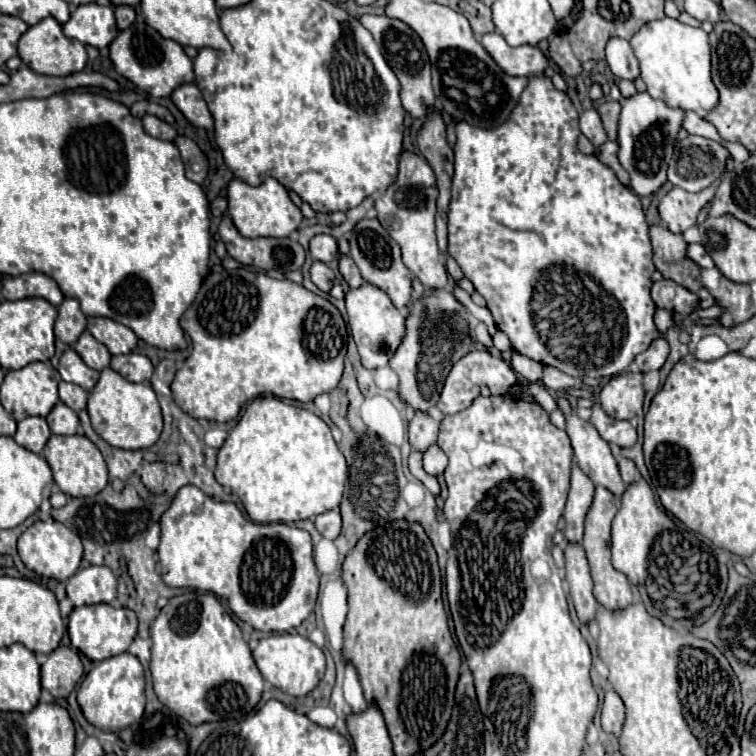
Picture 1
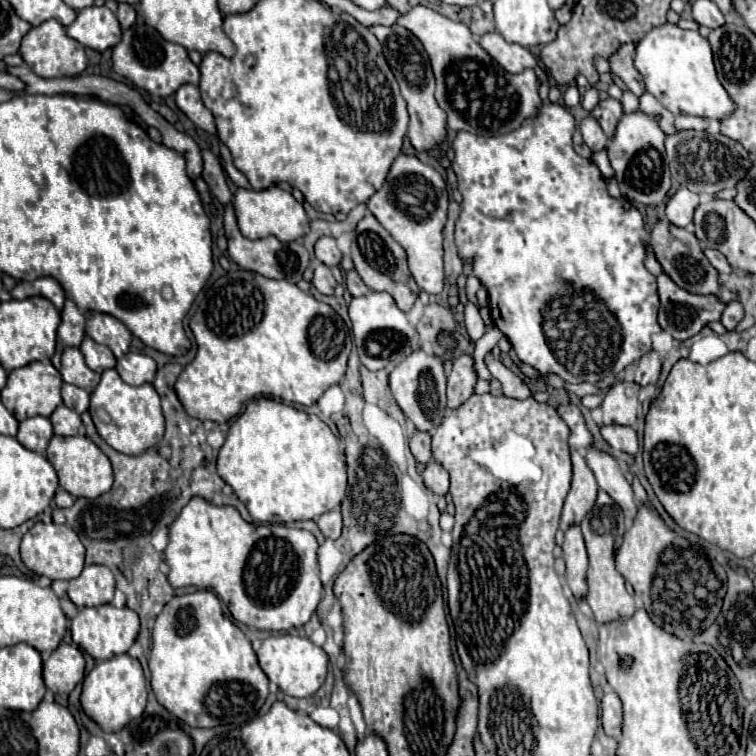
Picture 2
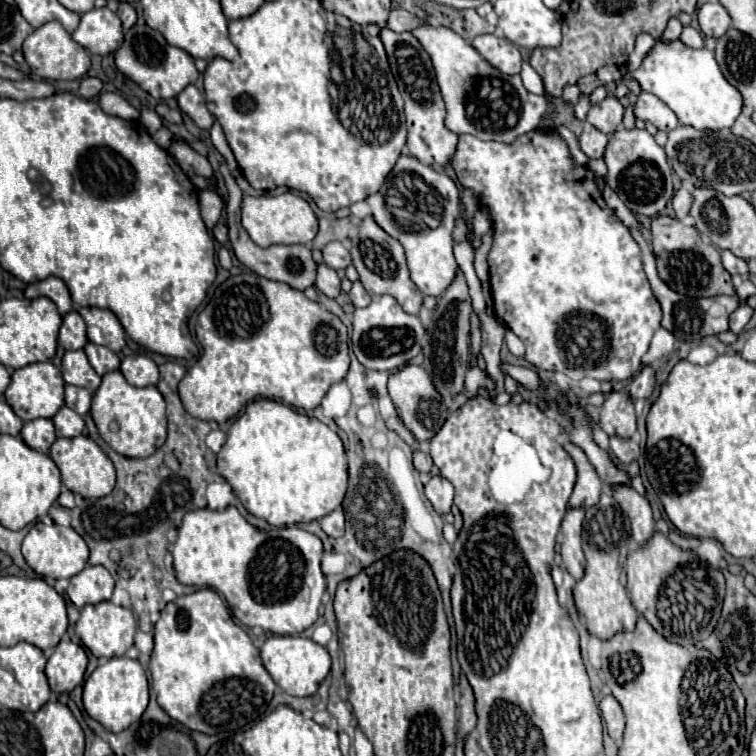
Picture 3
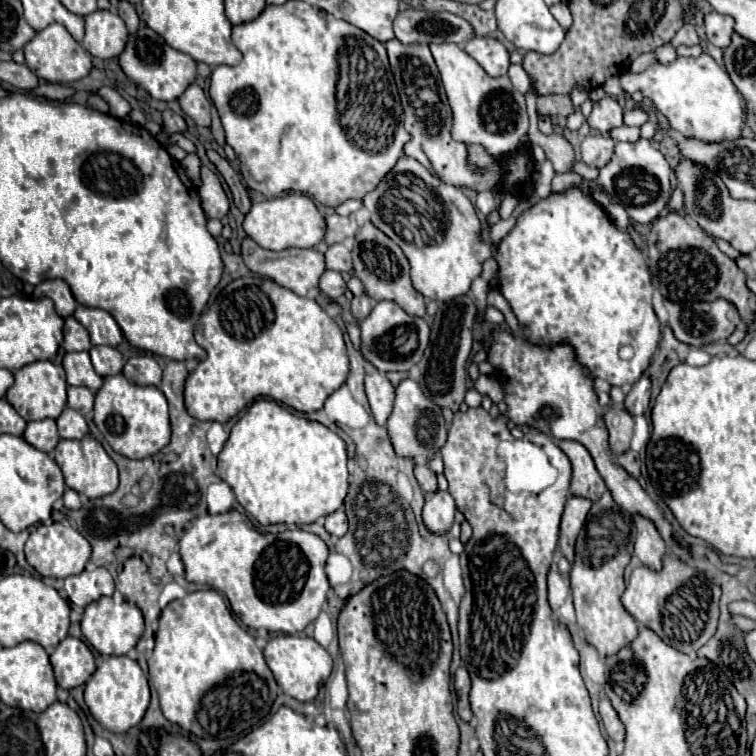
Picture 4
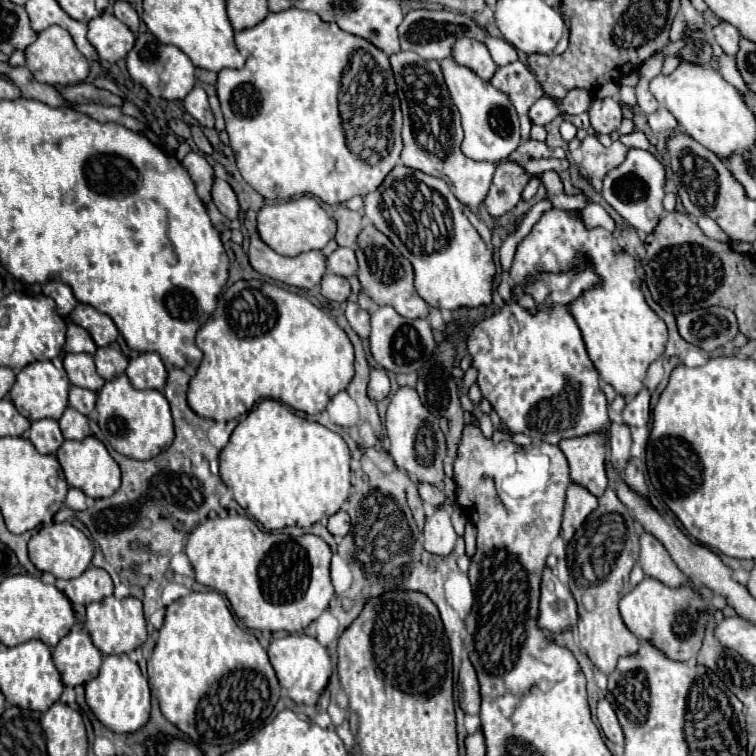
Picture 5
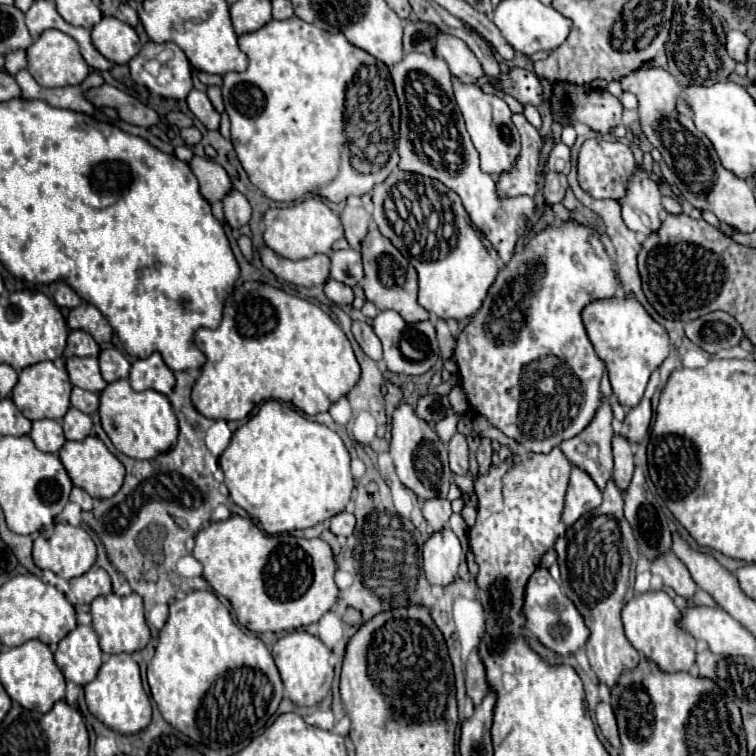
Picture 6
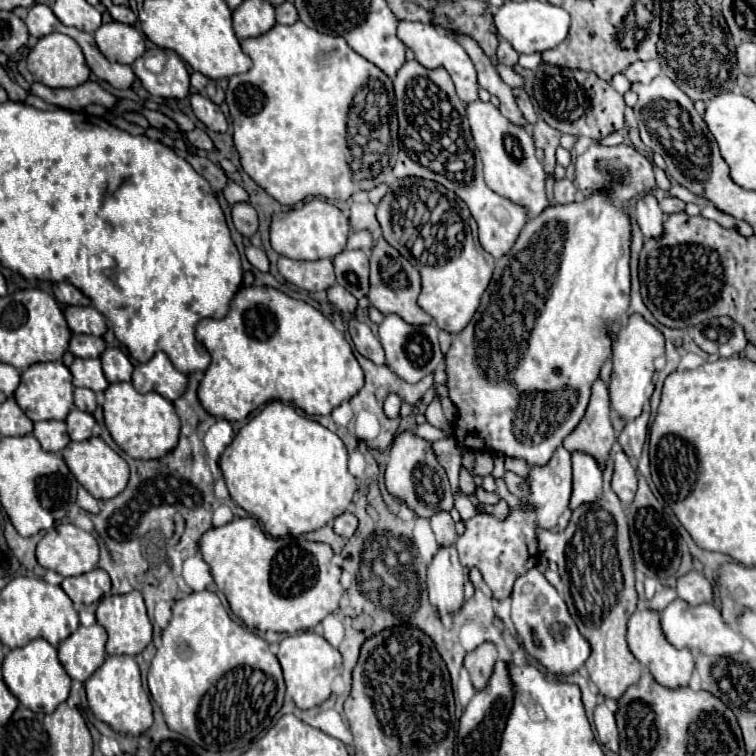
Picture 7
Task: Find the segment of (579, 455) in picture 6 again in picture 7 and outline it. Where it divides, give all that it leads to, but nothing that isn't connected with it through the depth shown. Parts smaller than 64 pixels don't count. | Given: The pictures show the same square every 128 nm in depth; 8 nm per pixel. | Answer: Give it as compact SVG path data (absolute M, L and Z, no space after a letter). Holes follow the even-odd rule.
M602 378L592 384L592 396L580 424L564 438L564 448L568 452L580 450L592 454L604 468L612 446L616 442L612 424L610 424L610 400L608 386Z

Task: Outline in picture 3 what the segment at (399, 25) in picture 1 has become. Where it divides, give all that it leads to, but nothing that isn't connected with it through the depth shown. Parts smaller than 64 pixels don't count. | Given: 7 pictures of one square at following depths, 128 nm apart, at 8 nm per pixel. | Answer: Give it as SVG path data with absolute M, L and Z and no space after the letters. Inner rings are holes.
M384 28L380 30L380 40L384 42L392 74L396 78L396 84L406 104L404 112L406 112L406 128L408 128L408 142L406 142L408 154L416 156L426 166L444 168L454 158L458 136L444 128L446 108L444 108L444 98L440 96L440 88L436 82L436 72L430 62L430 56L410 32L398 34Z

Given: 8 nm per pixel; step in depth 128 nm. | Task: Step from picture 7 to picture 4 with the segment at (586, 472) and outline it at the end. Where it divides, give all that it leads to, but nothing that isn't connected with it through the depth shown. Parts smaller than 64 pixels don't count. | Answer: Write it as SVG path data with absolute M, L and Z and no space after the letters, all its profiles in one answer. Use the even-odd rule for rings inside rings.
M570 496L566 502L562 524L560 524L560 550L570 562L574 560L574 542L576 542L578 532L584 526L590 506L592 506L592 500L582 498L582 496Z

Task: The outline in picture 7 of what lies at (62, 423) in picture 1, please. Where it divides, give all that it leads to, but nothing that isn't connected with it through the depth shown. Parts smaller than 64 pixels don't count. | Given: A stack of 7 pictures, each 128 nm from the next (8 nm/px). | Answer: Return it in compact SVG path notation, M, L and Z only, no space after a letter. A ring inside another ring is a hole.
M72 408L68 418L66 418L66 424L68 424L70 438L74 442L82 442L82 440L88 440L92 436L92 428L94 428L96 420L92 414L80 412L78 408Z

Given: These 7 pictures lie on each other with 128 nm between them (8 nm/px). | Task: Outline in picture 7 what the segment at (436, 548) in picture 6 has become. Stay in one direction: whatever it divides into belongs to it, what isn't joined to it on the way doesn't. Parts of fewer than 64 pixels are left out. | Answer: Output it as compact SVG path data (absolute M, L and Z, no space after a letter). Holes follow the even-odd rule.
M440 548L428 568L428 596L440 618L452 618L464 604L464 572L456 548Z

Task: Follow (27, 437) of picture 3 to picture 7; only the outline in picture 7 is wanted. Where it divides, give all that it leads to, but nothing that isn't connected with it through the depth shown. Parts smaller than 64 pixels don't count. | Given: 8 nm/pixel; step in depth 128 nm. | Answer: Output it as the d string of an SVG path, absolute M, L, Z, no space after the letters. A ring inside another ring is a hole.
M58 420L36 422L34 424L34 436L38 438L40 446L46 452L62 452L70 442L66 422L58 422Z

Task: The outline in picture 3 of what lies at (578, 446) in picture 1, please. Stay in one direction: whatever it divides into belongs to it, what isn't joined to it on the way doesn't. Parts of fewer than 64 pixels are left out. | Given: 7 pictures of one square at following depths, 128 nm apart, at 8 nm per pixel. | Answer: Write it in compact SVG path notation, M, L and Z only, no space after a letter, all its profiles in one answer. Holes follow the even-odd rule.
M616 486L612 490L612 496L620 504L620 508L628 514L632 522L632 536L636 544L646 544L652 538L652 532L656 532L656 522L652 516L652 508L644 496L640 496L630 486Z

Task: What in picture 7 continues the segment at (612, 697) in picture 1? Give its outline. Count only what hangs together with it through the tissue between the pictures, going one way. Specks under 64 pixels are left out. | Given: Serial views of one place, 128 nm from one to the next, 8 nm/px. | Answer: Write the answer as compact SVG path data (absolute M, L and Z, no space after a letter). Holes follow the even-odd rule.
M604 702L598 704L596 710L594 710L594 726L596 726L600 742L608 750L618 752L618 728L616 728L616 720L614 720L614 714L608 710L608 706Z

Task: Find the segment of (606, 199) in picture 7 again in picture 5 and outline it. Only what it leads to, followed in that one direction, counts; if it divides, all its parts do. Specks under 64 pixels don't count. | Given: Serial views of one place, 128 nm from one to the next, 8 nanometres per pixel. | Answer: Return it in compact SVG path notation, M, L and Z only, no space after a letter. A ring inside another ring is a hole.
M580 258L568 272L538 272L526 278L524 292L532 296L536 304L536 314L520 306L518 298L512 296L504 302L490 318L480 320L468 334L466 350L472 356L472 368L478 370L476 384L482 392L482 398L490 402L494 412L502 418L510 434L526 434L534 442L558 444L564 438L584 436L590 432L604 430L608 434L608 402L600 390L600 374L594 368L582 334L576 326L574 316L568 312L568 304L582 296L586 290L600 284L600 276L592 270L588 260Z

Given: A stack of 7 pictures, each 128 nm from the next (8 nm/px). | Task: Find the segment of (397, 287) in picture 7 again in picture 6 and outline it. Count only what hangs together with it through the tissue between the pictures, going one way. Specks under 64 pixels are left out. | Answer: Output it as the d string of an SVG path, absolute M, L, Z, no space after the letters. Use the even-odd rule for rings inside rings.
M372 228L362 240L362 260L364 260L364 294L378 310L396 310L408 324L428 320L430 314L416 302L418 276L414 266L384 238L378 228Z

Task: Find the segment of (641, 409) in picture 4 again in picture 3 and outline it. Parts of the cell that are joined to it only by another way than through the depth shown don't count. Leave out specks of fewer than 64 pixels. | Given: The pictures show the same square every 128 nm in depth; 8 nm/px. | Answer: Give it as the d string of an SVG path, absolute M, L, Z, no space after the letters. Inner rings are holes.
M644 366L640 374L634 376L632 382L628 384L628 394L632 396L632 400L646 400L650 398L652 390L654 390L654 370L650 366Z

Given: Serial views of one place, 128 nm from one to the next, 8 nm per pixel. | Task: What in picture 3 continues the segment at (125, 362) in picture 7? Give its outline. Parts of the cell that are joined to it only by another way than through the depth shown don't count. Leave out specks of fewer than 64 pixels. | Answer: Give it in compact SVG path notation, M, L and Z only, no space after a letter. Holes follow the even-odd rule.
M88 342L88 344L84 346L84 352L86 352L92 368L94 368L100 376L104 376L104 374L120 368L120 358L116 356L116 352L112 352L112 350L106 348L106 346L98 346L98 344Z

